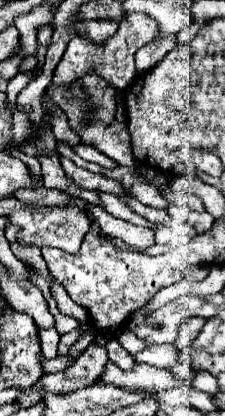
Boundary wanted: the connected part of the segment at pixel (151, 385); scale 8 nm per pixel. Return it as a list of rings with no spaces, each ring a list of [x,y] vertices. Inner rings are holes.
[[[107,362],[107,368],[105,368],[105,374],[103,374],[101,382],[103,384],[117,384],[117,386],[123,386],[123,388],[129,388],[129,390],[161,392],[161,390],[167,390],[167,388],[179,386],[183,380],[177,374],[173,374],[171,370],[155,368],[155,366],[145,363],[137,363],[129,372],[123,372],[115,364]]]

